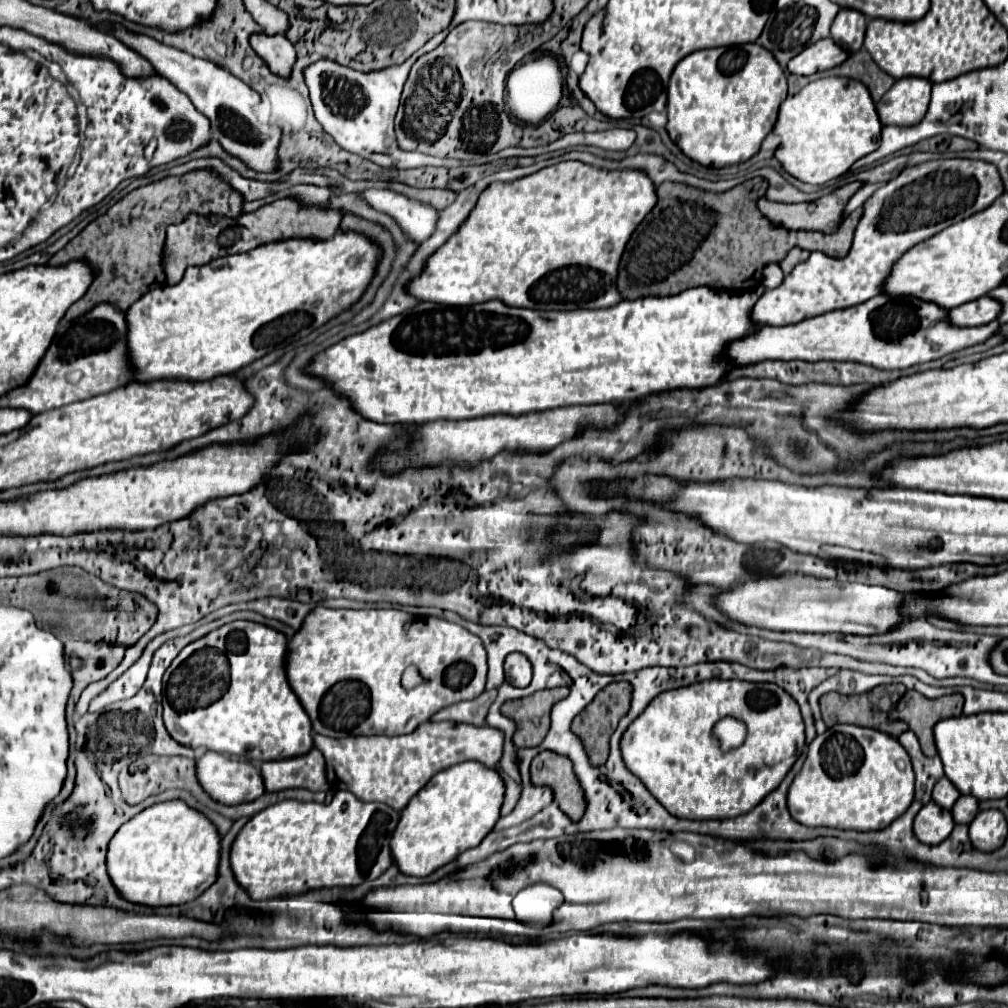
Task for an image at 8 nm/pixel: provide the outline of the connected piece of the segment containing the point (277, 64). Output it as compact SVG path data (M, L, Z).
M252 33L250 45L270 65L270 69L274 69L274 73L278 75L290 73L296 61L296 51L294 51L294 45L284 35Z

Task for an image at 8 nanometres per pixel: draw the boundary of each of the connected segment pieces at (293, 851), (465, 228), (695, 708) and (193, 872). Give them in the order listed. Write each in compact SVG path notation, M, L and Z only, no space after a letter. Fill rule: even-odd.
M336 791L332 803L284 799L242 827L230 853L232 871L258 901L320 887L360 885L394 863L390 839L398 821L400 811L384 803L360 801L350 791Z
M562 161L562 163L556 163L556 165L544 167L538 173L522 177L518 181L512 181L512 183L492 183L480 195L474 211L464 221L464 225L428 259L424 273L408 285L408 291L420 301L434 301L434 303L442 303L442 305L476 305L478 301L492 301L494 297L498 297L498 301L506 301L506 305L522 305L522 307L528 307L528 309L572 311L572 309L606 309L606 307L612 307L618 301L622 301L622 295L620 295L618 285L616 285L620 259L626 251L626 245L628 245L632 233L642 223L646 213L650 213L650 209L654 209L656 203L658 203L656 187L654 187L654 183L652 183L652 179L648 177L646 171L640 171L640 169L608 171L608 169L598 169L598 167L582 163L582 161Z
M710 679L664 691L650 701L644 713L634 719L622 737L622 755L628 769L634 771L636 777L642 777L642 783L670 813L686 819L726 819L752 811L770 791L780 785L804 747L804 719L798 703L774 683L750 683L738 679ZM726 715L746 721L748 737L744 745L722 753L718 749L718 741L712 737L712 725Z
M182 799L156 803L132 817L108 845L108 873L116 889L134 903L148 907L182 905L202 895L218 877L218 827Z

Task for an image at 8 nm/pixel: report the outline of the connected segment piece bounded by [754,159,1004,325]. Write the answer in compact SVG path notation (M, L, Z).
M938 159L920 163L914 167L904 169L898 177L888 181L884 187L880 187L866 203L864 203L864 215L862 223L858 223L852 249L846 257L830 257L826 253L810 253L810 257L796 265L790 275L784 277L782 285L776 289L768 289L758 303L754 305L754 319L758 319L760 325L794 325L798 321L804 321L806 317L822 315L834 309L846 309L860 305L878 293L882 293L890 271L894 263L910 251L914 245L934 237L942 229L972 217L974 213L986 209L994 203L996 197L1004 193L1004 183L1000 179L1000 173L994 165L986 161L974 161L974 159Z

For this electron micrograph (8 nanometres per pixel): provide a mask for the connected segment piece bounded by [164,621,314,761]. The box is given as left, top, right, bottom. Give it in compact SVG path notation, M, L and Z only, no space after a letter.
M234 621L190 643L190 647L216 647L216 643L218 645L222 643L222 653L226 653L232 667L230 689L226 691L226 697L220 697L218 701L214 701L214 705L206 705L206 709L186 709L186 713L178 713L178 709L170 709L170 701L166 701L164 723L168 733L186 747L192 747L192 749L206 747L210 751L228 753L236 757L244 755L246 761L274 761L274 759L288 759L288 757L308 753L314 745L312 725L304 707L300 705L296 693L290 689L290 683L286 679L286 657L288 657L286 635L262 623Z

